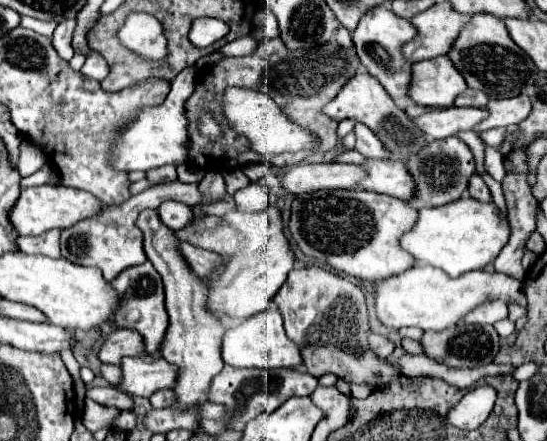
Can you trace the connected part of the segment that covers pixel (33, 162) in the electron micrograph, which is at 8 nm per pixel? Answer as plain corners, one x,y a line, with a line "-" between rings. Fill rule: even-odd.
22,142
20,146
20,164
18,170
22,176
30,176
36,170
40,170
44,164
44,156
38,156
38,152
34,152
34,148
30,148
30,144

